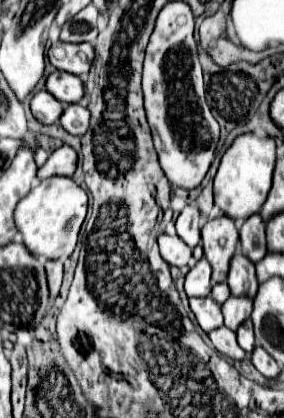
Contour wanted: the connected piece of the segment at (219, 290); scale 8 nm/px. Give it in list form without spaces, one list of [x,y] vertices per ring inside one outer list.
[[[217,283],[217,285],[213,285],[213,291],[211,291],[211,297],[221,305],[223,301],[227,301],[229,299],[229,285],[227,283]]]

